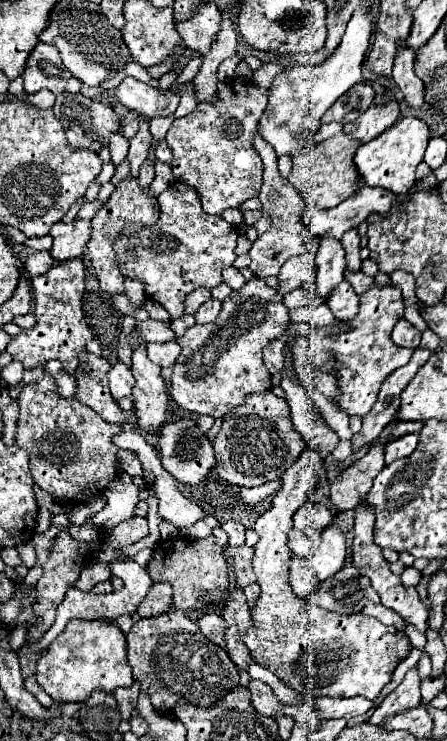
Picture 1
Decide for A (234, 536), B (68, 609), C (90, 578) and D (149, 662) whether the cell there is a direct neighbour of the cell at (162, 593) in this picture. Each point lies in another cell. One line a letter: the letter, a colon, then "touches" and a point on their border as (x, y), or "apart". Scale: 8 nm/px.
A: apart
B: touches (145, 597)
C: apart
D: touches (158, 614)

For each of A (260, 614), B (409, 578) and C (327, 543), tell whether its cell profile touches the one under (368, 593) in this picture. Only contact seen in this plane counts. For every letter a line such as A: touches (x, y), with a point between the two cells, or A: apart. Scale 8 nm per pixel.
A: touches (356, 611)
B: apart
C: touches (335, 573)

